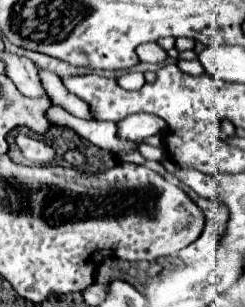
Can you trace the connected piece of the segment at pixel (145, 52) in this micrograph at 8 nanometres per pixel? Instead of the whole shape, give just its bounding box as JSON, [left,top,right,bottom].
[136,44,168,64]

